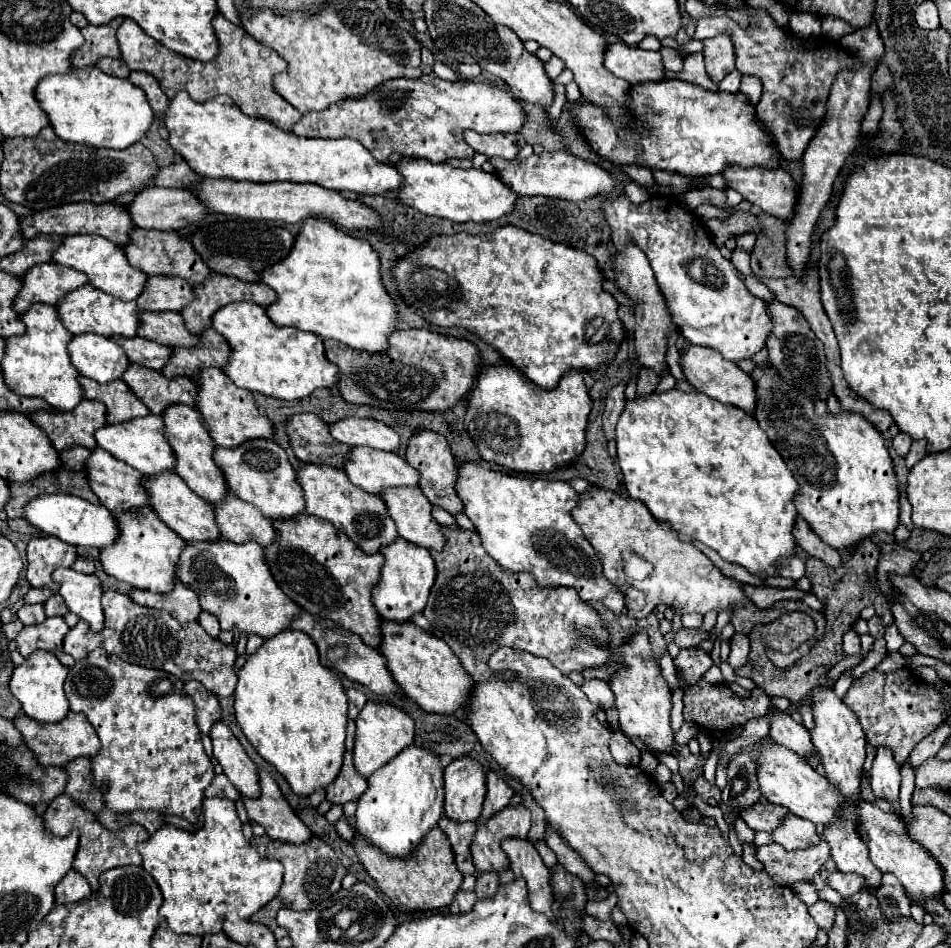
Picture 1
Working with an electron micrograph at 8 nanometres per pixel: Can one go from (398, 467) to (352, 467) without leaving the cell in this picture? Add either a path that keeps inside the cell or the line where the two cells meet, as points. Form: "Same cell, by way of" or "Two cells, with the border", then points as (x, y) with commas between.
Same cell, by way of (392, 462)

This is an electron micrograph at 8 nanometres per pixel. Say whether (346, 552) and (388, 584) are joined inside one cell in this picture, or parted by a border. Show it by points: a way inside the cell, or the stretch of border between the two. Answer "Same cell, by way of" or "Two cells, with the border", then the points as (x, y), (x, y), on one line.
Two cells, with the border (382, 552), (385, 556), (385, 564), (381, 569), (379, 584), (374, 588), (372, 600), (375, 604), (375, 609), (377, 609), (383, 621)

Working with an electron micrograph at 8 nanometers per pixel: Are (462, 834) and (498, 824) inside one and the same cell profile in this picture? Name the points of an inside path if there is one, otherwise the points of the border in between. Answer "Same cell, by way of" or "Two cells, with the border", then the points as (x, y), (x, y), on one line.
Two cells, with the border (478, 825), (477, 832), (475, 833), (475, 838), (471, 843), (471, 855), (473, 865), (475, 865), (477, 871), (480, 872)

